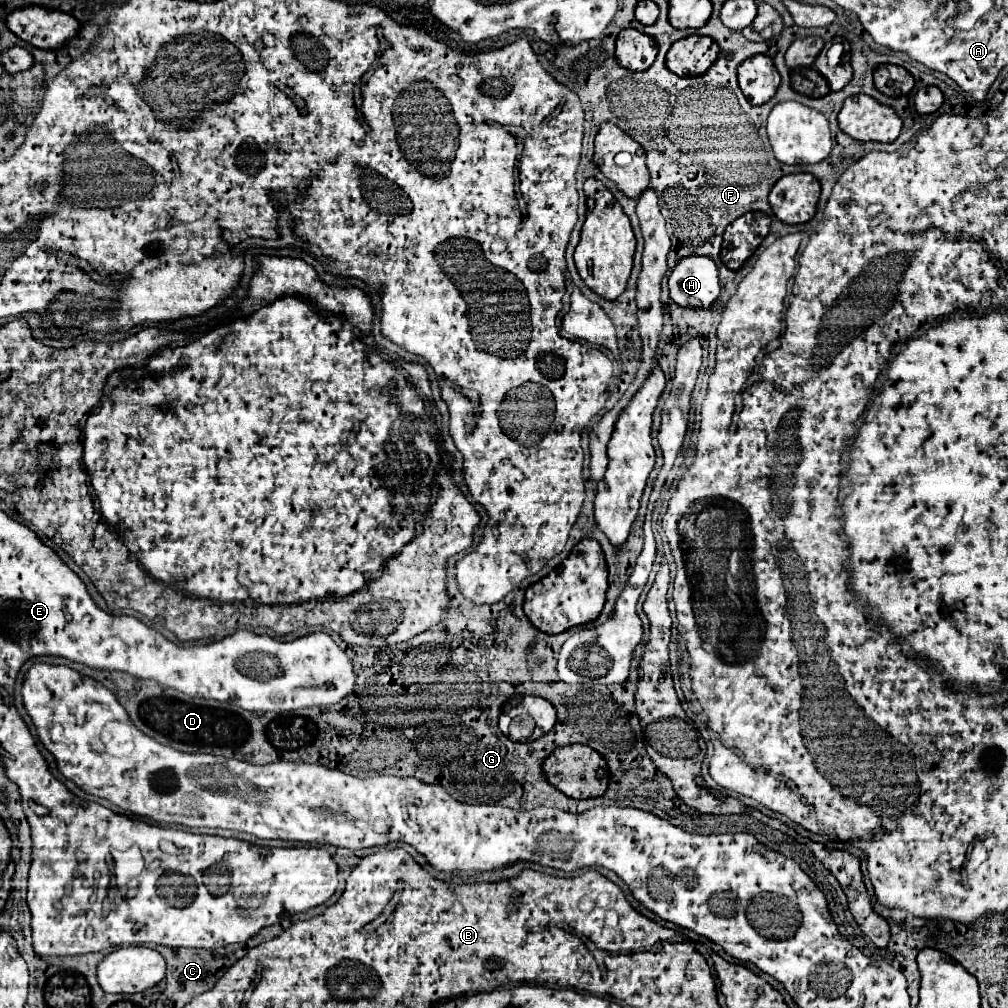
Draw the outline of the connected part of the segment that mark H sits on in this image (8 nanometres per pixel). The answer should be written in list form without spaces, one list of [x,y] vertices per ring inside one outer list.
[[[703,255],[679,259],[669,275],[669,299],[681,307],[707,309],[717,299],[719,291],[717,265]]]

